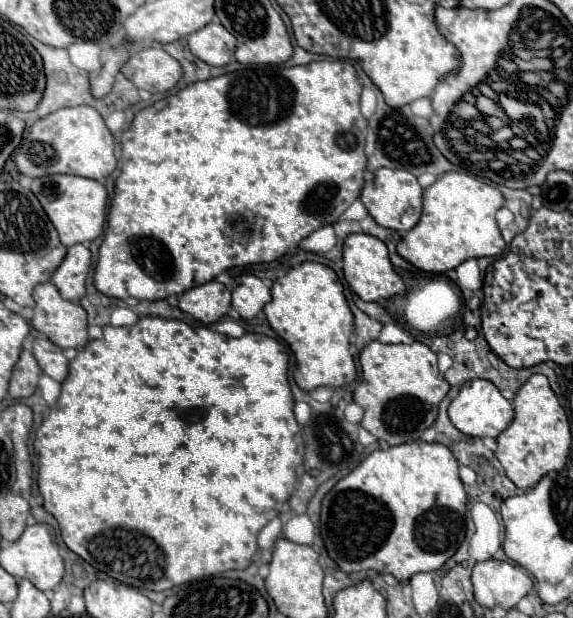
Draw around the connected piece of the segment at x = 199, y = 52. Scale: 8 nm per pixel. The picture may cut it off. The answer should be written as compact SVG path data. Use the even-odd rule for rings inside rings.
M208 23L196 33L188 35L190 51L208 65L222 67L230 63L236 47L236 37L220 23Z

